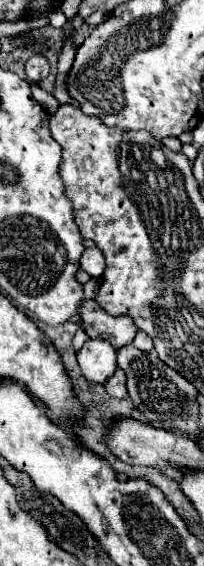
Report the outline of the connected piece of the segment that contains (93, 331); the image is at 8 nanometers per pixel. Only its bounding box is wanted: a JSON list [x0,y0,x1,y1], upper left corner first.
[78,299,138,349]

